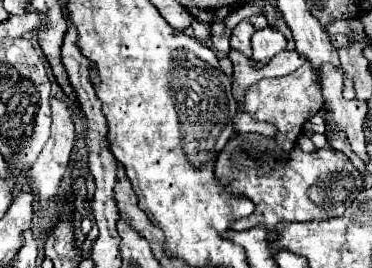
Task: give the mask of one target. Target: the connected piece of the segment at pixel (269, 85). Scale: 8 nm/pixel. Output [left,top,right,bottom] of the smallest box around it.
[239,63,323,159]

